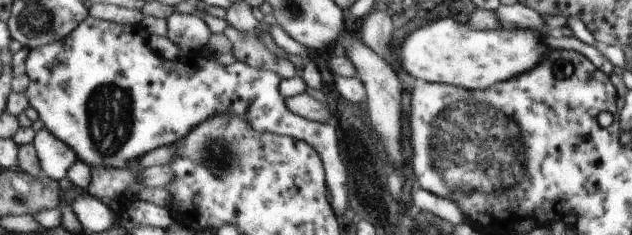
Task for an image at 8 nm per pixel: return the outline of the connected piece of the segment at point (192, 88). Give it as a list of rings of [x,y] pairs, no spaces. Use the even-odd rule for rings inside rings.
[[[89,16],[61,41],[29,49],[25,60],[25,73],[30,83],[25,93],[30,105],[44,121],[45,128],[72,147],[79,160],[87,163],[89,167],[131,168],[130,162],[159,147],[175,145],[215,115],[237,115],[243,117],[255,131],[291,136],[316,147],[324,162],[325,183],[329,185],[329,203],[333,203],[333,211],[337,211],[337,215],[345,213],[348,208],[347,174],[337,149],[333,126],[330,123],[309,121],[293,113],[287,99],[283,98],[279,91],[283,80],[280,75],[251,67],[249,63],[239,60],[228,67],[223,66],[217,62],[216,57],[209,55],[202,56],[200,64],[182,61],[179,57],[167,60],[153,51],[147,40],[147,34],[137,26],[118,25],[105,18]]]

